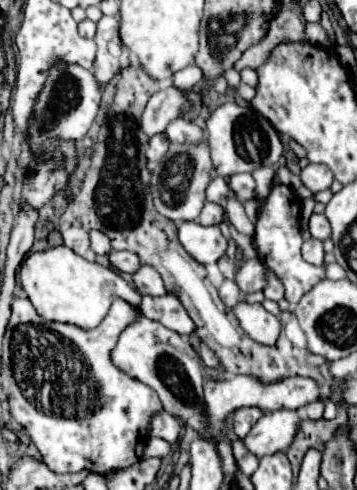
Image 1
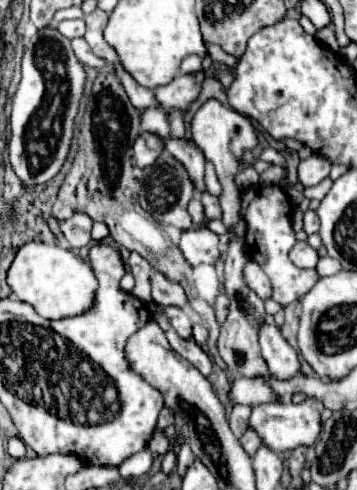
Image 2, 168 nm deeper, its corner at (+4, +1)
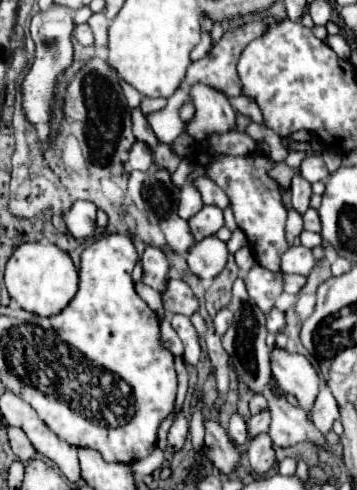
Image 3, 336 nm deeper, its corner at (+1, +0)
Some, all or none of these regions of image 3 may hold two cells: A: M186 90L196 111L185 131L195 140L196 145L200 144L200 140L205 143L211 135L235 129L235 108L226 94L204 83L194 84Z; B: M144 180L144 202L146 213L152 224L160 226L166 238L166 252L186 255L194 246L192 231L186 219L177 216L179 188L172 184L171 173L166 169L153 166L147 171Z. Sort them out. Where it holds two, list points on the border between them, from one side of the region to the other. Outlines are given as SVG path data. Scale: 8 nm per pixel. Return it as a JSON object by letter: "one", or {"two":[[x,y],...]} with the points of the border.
{"A":"one","B":"one"}

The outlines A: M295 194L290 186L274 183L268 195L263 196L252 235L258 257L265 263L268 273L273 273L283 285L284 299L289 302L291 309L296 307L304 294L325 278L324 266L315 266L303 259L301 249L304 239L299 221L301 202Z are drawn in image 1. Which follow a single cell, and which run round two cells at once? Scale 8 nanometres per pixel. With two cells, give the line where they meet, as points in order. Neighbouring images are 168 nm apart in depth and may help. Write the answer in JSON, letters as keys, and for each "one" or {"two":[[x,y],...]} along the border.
{"A":"one"}

